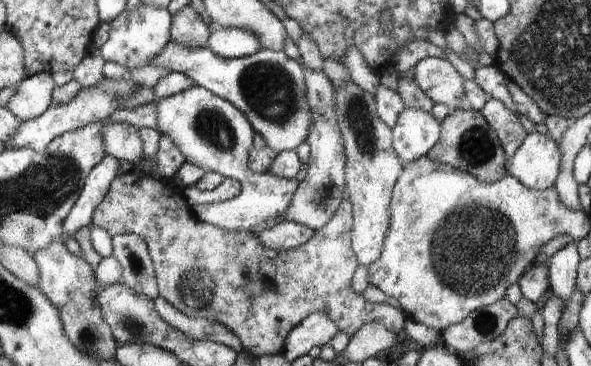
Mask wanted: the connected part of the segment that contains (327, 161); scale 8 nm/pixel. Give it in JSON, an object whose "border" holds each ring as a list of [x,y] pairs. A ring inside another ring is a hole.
{"border":[[[286,34],[284,40],[284,54],[296,64],[300,64],[304,72],[304,84],[306,86],[306,98],[308,110],[310,110],[310,133],[308,142],[310,144],[310,161],[308,164],[308,174],[303,182],[299,182],[297,190],[282,216],[282,221],[293,221],[304,224],[312,230],[320,230],[322,226],[328,224],[336,210],[341,206],[346,197],[346,176],[344,168],[346,165],[346,156],[341,139],[341,133],[338,128],[336,114],[334,112],[334,90],[333,84],[323,72],[314,72],[302,64],[298,46]]]}

